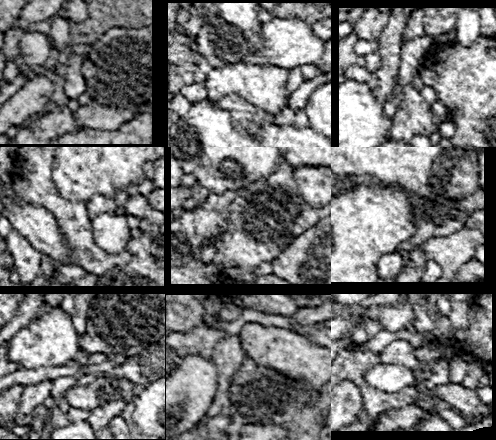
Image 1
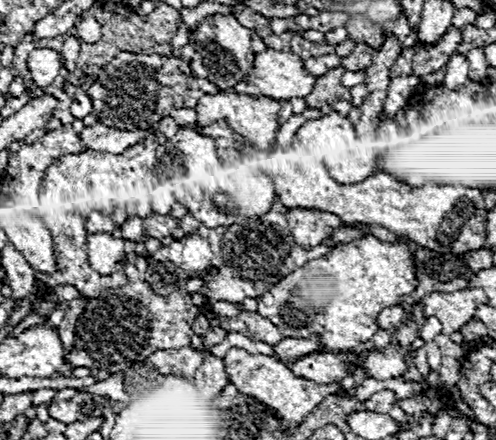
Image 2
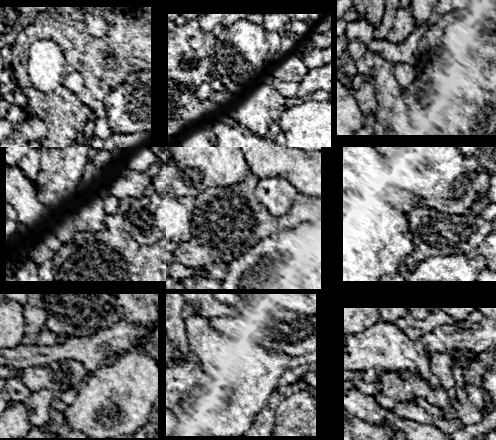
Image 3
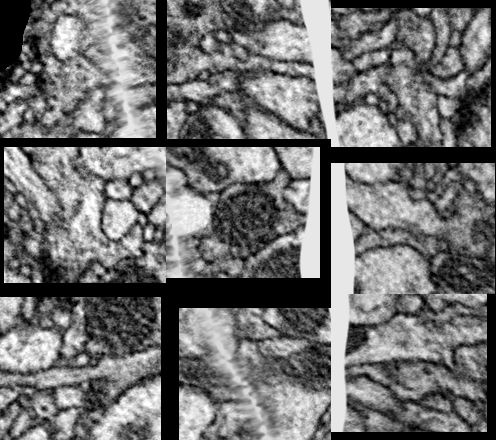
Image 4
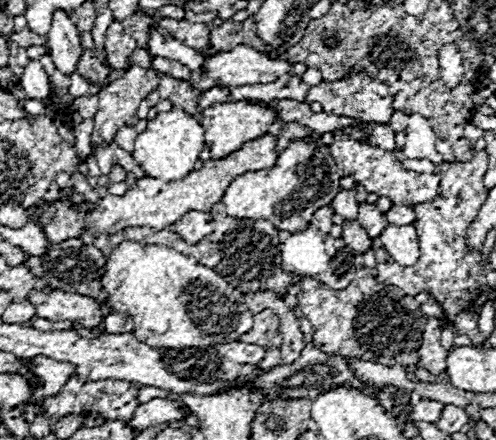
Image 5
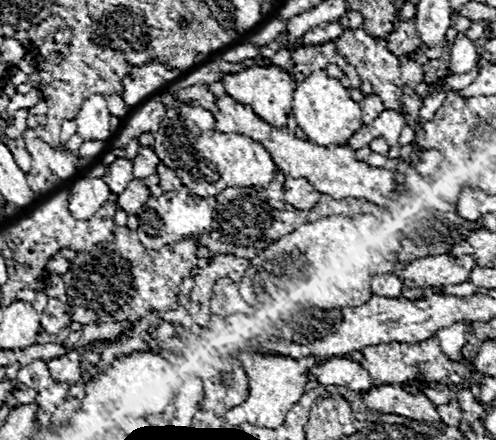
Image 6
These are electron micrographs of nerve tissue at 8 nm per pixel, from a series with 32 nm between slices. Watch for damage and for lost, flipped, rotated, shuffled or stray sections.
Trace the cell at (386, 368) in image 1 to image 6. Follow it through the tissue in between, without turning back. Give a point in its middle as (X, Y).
(339, 371)

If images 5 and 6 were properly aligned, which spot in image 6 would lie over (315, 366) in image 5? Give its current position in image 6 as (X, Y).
(174, 330)

